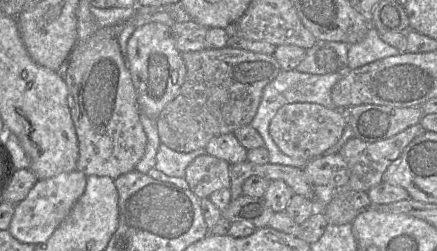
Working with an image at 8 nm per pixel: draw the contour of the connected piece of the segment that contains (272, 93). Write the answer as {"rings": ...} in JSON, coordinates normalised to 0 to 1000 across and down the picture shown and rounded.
{"rings":[[[675,275],[668,283],[645,279],[638,299],[604,351],[588,450],[572,498],[588,518],[604,558],[606,586],[616,610],[616,649],[693,673],[707,637],[691,629],[666,629],[648,614],[618,538],[618,482],[625,474],[638,430],[643,430],[648,418],[666,410],[725,410],[753,434],[769,434],[757,394],[757,355],[783,307],[785,287],[787,283],[771,283],[741,299],[723,299],[712,291],[689,291]]]}

